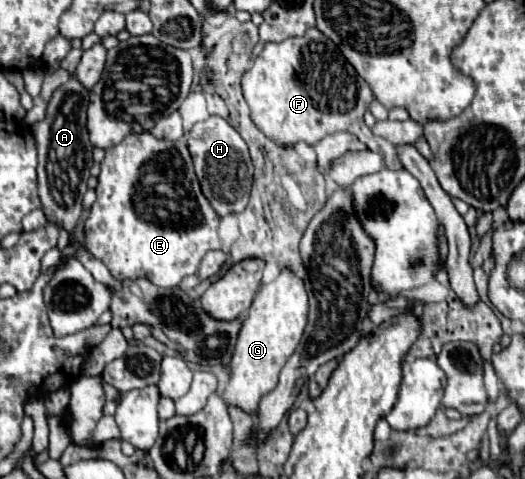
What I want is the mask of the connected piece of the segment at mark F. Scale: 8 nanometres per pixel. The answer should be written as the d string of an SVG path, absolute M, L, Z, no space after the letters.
M315 27L301 37L267 43L263 53L253 61L253 67L243 75L243 95L257 129L281 147L293 147L301 141L315 145L331 133L353 133L369 149L385 153L387 167L401 167L393 145L375 137L363 121L373 91L357 75L337 45Z

